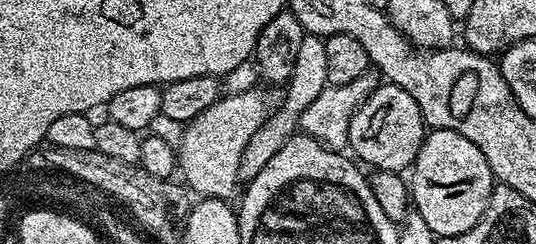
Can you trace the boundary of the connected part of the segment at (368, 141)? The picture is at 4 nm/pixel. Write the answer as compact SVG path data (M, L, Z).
M380 84L377 85L375 92L360 105L358 112L354 112L350 120L348 144L351 153L365 167L372 170L389 170L399 174L407 171L418 156L424 143L425 133L424 117L418 104L414 104L414 96L410 96L410 92L397 86Z

